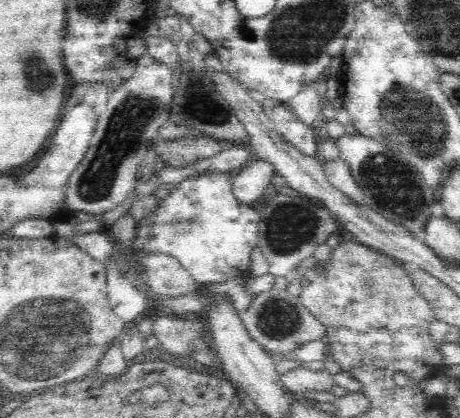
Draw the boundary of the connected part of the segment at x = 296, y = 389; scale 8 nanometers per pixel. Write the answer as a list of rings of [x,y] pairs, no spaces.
[[[297,367],[287,371],[280,376],[284,389],[294,394],[301,394],[307,391],[330,392],[330,389],[337,386],[332,379],[331,373],[324,370],[311,371],[306,367]]]

